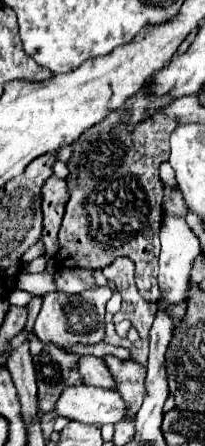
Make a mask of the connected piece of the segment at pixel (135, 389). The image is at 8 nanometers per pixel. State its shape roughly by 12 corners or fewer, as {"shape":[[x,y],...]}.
{"shape":[[103,360],[115,380],[115,390],[127,406],[127,416],[139,412],[145,396],[145,366]]}

